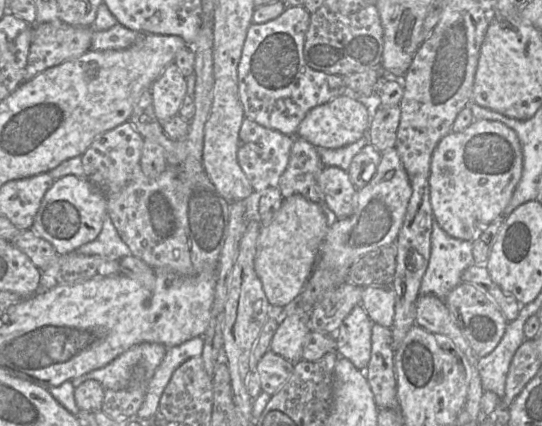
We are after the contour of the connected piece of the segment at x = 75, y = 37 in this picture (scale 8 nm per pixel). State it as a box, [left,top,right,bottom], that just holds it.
[23,21,92,82]

